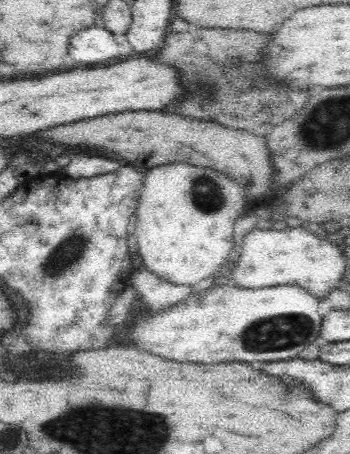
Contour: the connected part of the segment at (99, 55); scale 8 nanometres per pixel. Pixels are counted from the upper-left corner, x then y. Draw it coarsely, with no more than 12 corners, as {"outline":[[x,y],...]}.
{"outline":[[95,25],[70,38],[68,54],[87,66],[120,56],[113,33]]}

